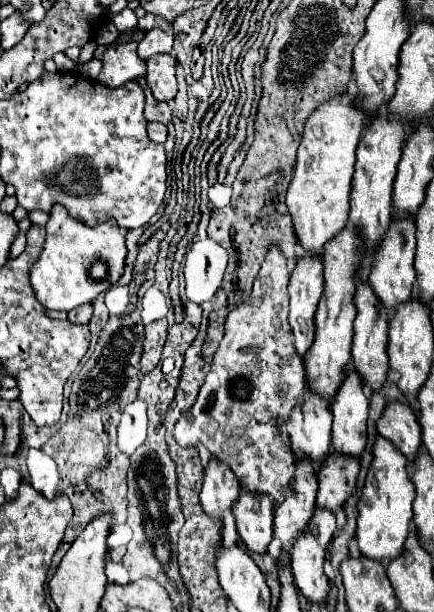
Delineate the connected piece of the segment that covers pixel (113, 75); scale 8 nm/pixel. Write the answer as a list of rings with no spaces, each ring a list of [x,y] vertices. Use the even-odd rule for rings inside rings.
[[[136,42],[110,44],[102,54],[102,70],[98,82],[110,88],[118,88],[128,80],[142,78],[146,74],[144,60],[136,54]]]

